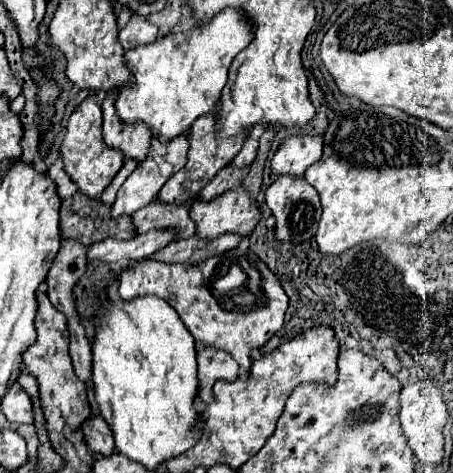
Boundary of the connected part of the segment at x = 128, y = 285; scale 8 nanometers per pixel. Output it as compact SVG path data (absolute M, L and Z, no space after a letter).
M209 258L207 262L199 262L195 266L183 266L183 264L163 264L155 260L141 260L133 262L127 272L119 278L119 296L129 302L139 296L153 294L157 298L163 298L169 306L173 306L179 314L179 318L187 324L189 332L193 334L197 346L209 346L217 350L225 350L231 354L239 366L241 372L247 374L251 370L251 350L263 348L283 326L283 316L287 310L287 294L283 292L277 276L261 262L257 260L255 266L261 272L261 288L267 292L267 300L261 308L253 308L249 312L243 310L223 310L221 304L211 294L211 280L213 274L219 270L221 258Z

